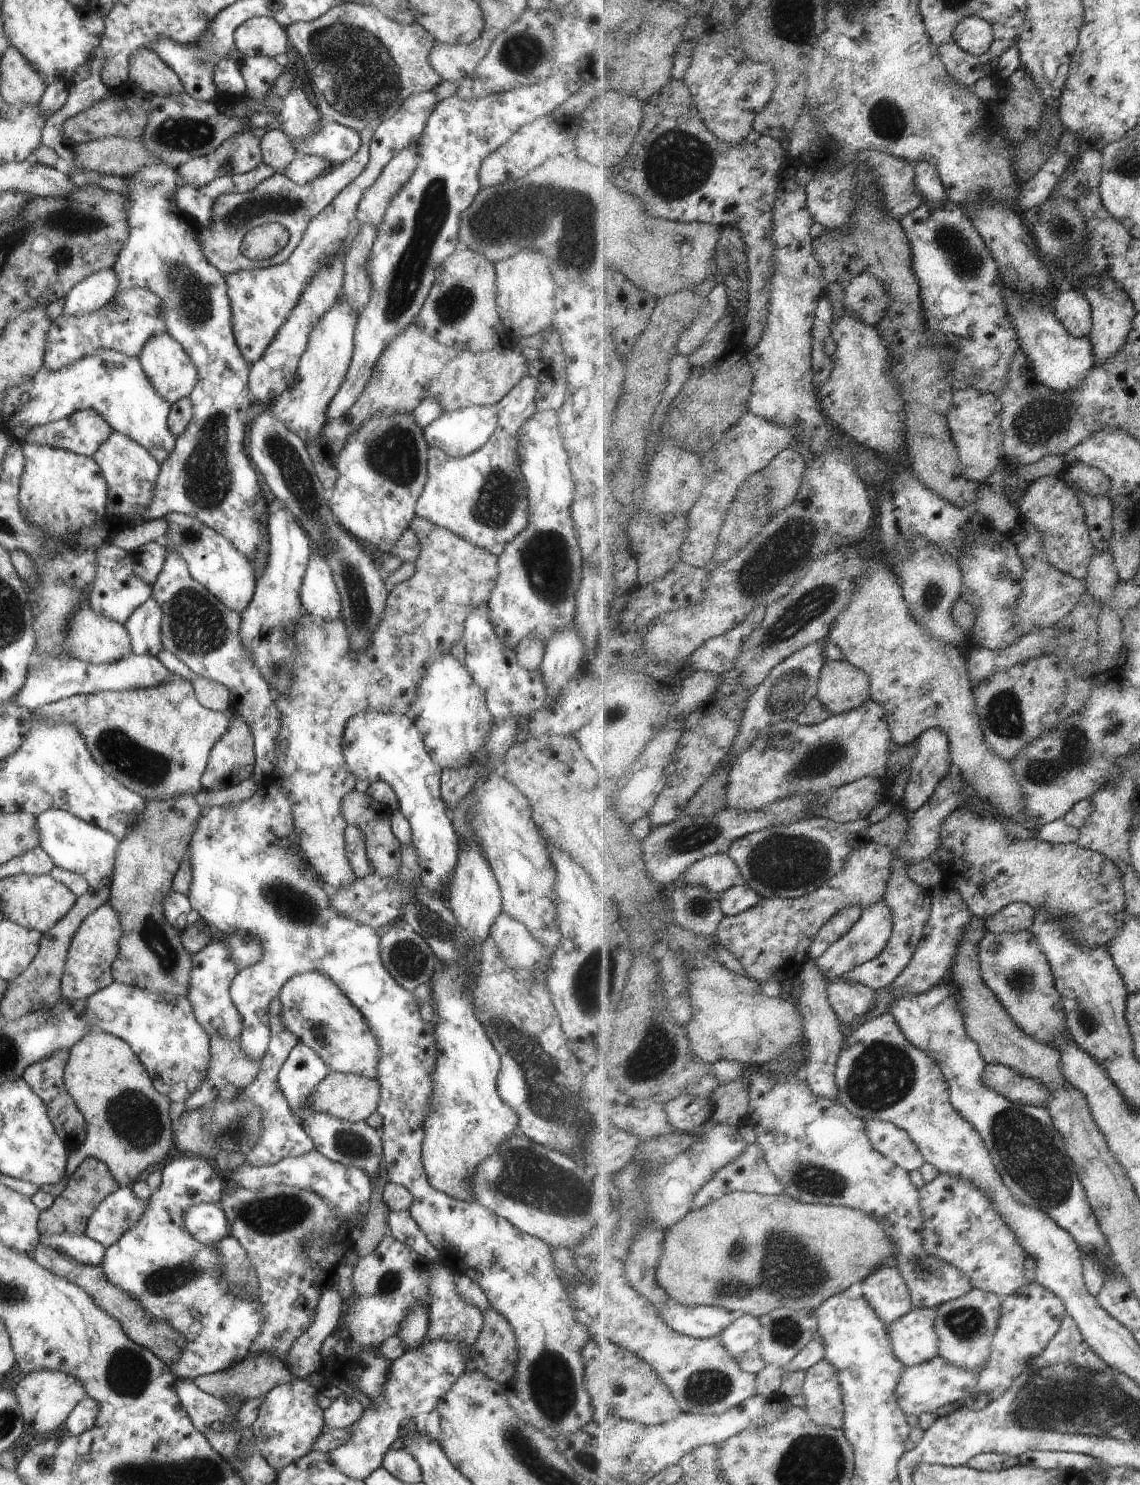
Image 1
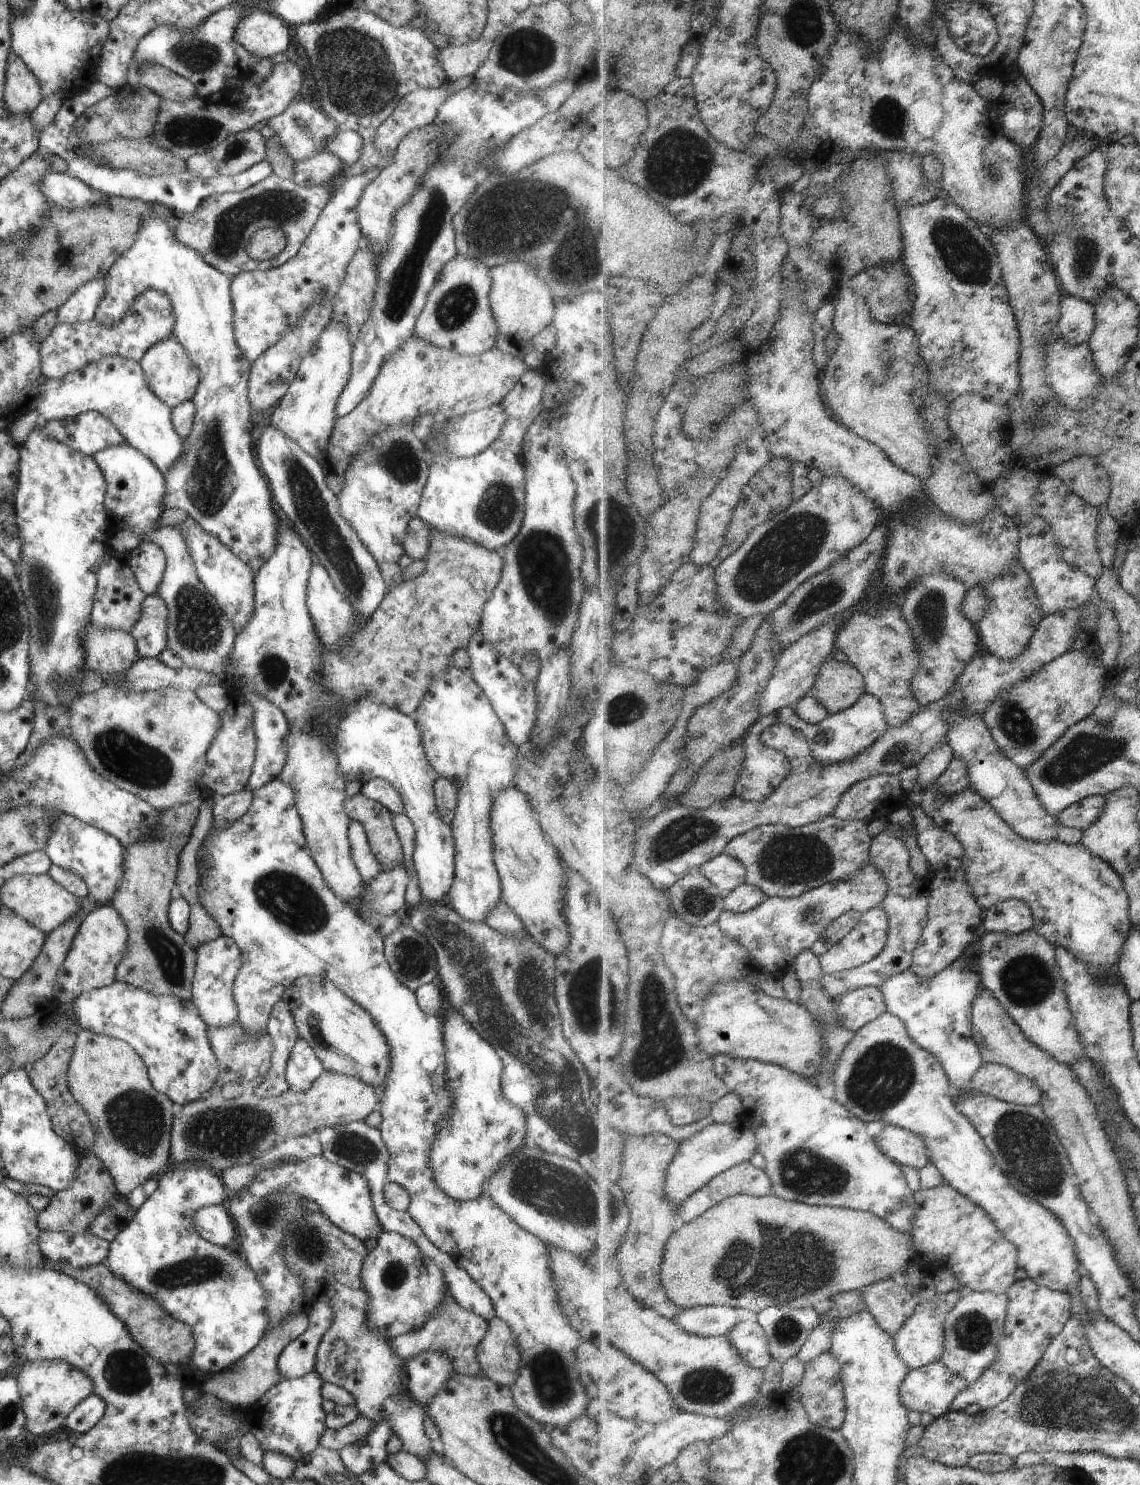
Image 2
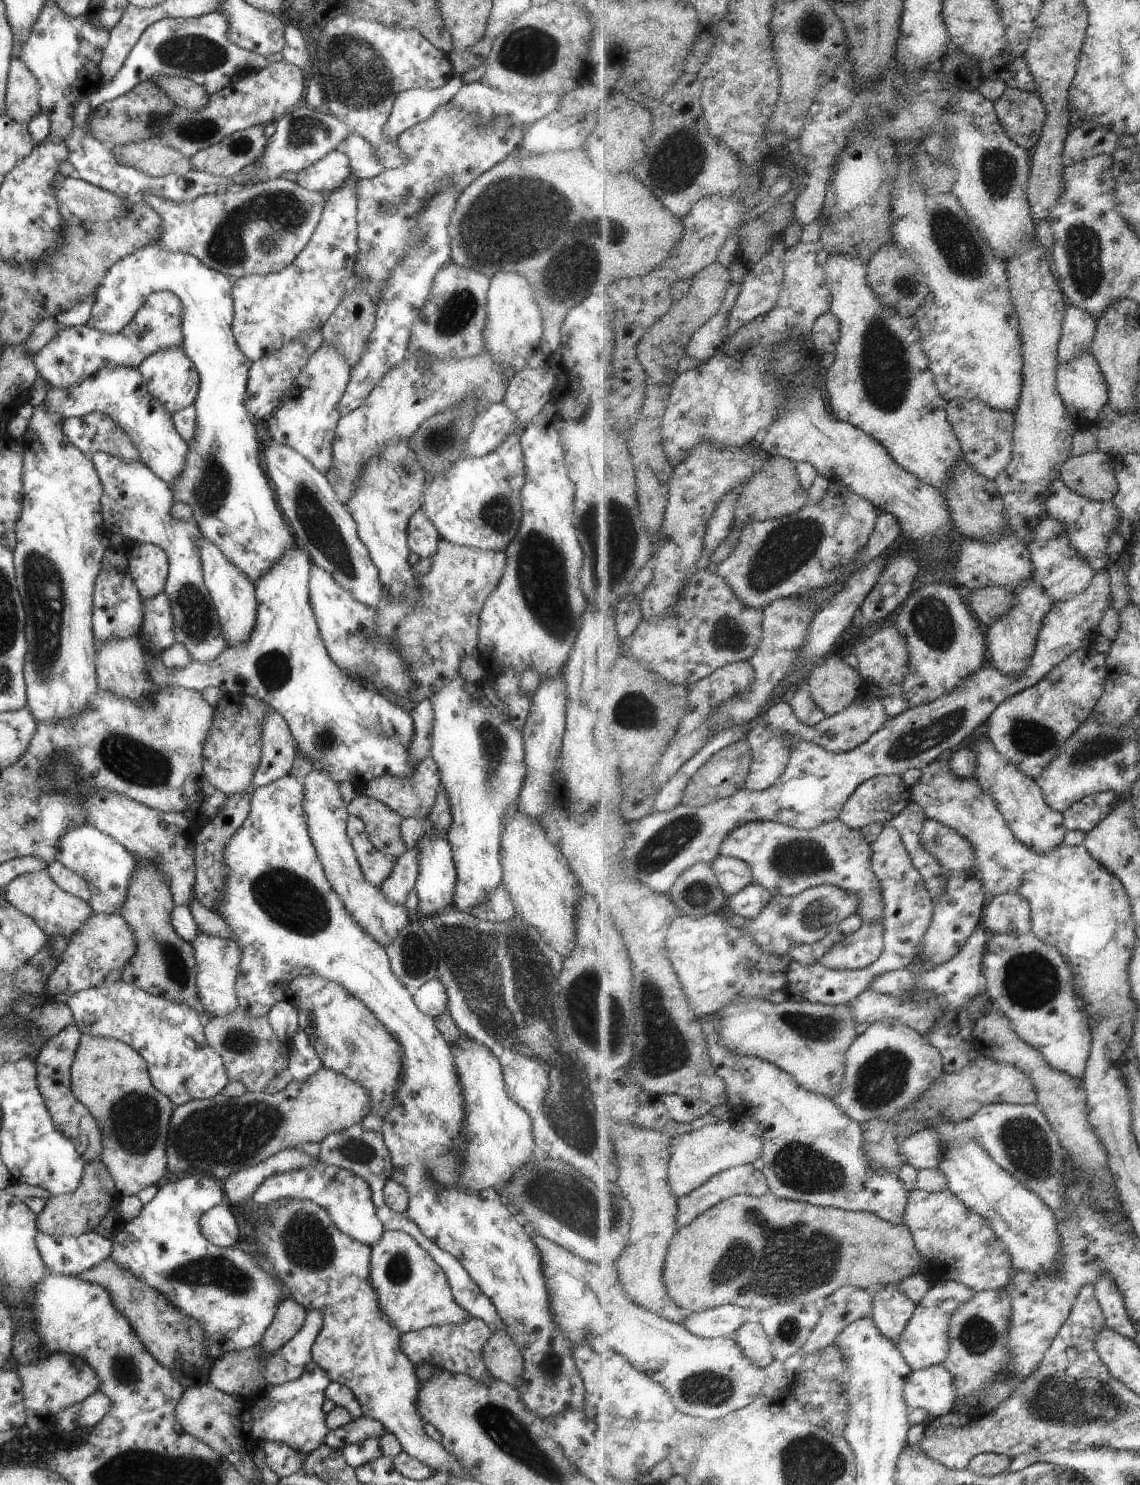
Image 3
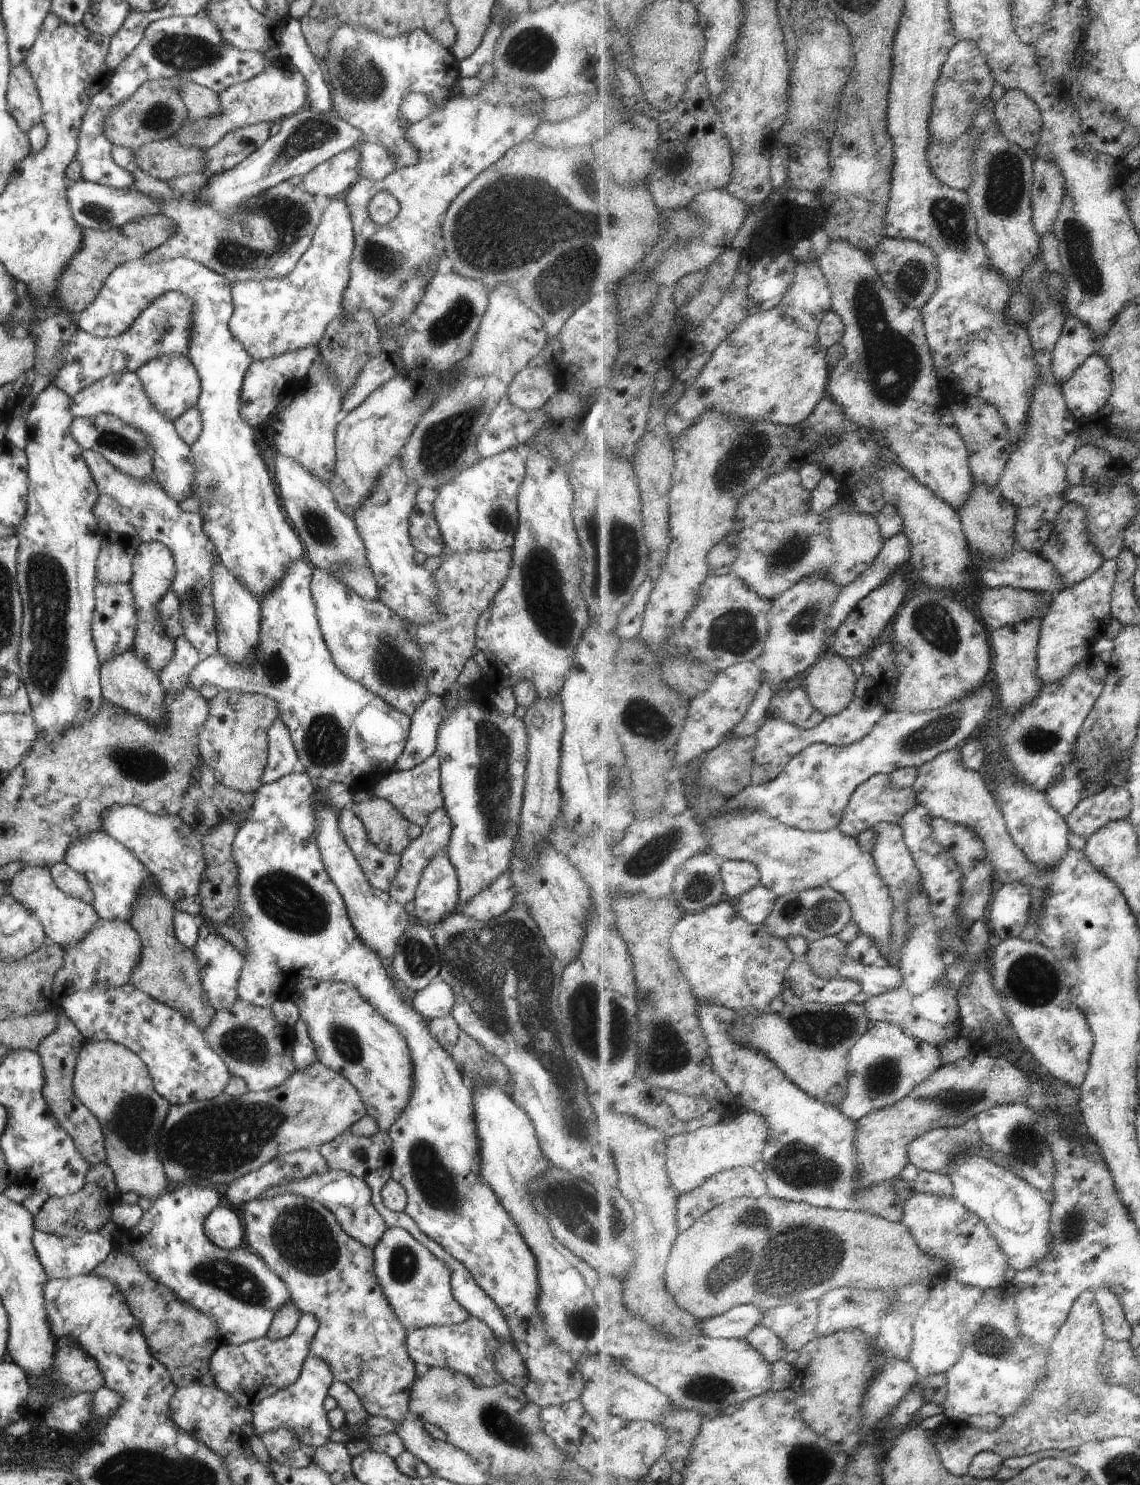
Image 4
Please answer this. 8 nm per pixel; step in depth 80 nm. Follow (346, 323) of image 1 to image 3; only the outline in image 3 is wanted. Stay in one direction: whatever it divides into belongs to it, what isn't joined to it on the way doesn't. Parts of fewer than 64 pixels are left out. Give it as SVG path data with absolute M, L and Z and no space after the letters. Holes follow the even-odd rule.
M321 343L320 347L309 357L297 378L289 387L287 398L281 401L267 422L267 430L273 445L280 444L298 452L303 459L308 460L315 470L325 474L332 461L332 440L334 428L341 416L338 402L346 387L350 368L335 347Z

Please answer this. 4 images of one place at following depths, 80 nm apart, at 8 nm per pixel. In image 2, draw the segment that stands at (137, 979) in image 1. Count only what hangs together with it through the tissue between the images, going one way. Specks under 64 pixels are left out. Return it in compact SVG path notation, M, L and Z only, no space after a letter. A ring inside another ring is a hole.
M191 801L158 811L158 824L154 832L143 841L136 841L123 847L122 877L110 904L119 913L128 932L126 950L116 966L114 980L133 985L154 995L171 995L179 1000L191 998L196 954L193 947L187 944L184 936L171 928L167 907L175 894L174 882L180 850L189 838L190 830L198 815L199 805L199 801Z

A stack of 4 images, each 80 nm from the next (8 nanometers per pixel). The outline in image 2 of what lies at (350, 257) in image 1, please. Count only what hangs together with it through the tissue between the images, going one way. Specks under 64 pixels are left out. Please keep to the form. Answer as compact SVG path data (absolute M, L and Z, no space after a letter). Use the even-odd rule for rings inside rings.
M360 237L357 250L353 253L351 260L346 266L343 282L332 298L330 320L342 323L346 326L351 346L353 346L356 340L362 322L370 313L372 298L374 297L374 290L377 285L376 272L373 270L374 264L372 258L369 241Z

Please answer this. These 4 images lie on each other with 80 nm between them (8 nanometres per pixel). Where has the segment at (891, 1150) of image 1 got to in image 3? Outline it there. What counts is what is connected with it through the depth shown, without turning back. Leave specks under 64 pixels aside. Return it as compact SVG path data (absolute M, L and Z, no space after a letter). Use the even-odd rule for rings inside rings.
M925 1129L900 1139L900 1153L904 1158L904 1164L913 1165L918 1171L940 1170L944 1158L942 1138L937 1131Z

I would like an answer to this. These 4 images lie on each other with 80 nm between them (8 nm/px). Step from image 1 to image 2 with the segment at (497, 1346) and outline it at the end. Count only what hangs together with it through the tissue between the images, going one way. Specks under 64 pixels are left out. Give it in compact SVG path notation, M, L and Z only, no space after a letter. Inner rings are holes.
M491 1317L485 1336L475 1347L477 1364L482 1374L495 1384L507 1385L514 1383L520 1365L520 1351L515 1337L500 1318Z

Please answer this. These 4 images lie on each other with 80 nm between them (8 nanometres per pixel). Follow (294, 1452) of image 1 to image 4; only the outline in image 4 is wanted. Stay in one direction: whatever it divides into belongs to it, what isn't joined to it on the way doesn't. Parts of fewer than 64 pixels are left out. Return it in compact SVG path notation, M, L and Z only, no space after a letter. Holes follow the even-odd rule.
M308 1354L303 1359L299 1376L291 1384L262 1398L249 1408L252 1412L254 1433L260 1436L263 1431L274 1431L279 1427L285 1427L288 1431L293 1431L294 1435L307 1446L316 1448L325 1444L332 1428L327 1422L326 1410L322 1404L333 1380L329 1363L317 1355Z

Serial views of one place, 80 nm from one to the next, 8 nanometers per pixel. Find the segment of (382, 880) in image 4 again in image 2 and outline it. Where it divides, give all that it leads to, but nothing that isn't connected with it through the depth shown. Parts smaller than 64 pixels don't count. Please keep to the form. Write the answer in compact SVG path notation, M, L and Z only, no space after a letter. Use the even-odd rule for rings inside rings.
M350 820L346 835L350 844L351 858L365 882L375 878L379 873L387 871L387 868L382 867L372 853L362 824Z

